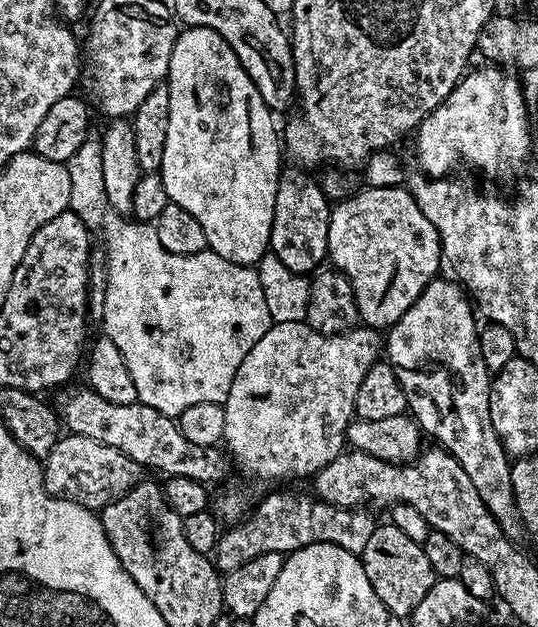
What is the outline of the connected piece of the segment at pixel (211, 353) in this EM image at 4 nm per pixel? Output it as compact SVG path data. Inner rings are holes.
M91 135L81 145L80 151L76 151L76 155L65 162L72 179L69 212L75 213L87 229L99 229L102 232L108 291L104 295L101 332L112 339L120 355L124 355L124 363L128 363L128 372L132 374L132 383L136 383L136 395L143 405L156 407L156 411L175 419L180 411L196 403L225 405L232 379L240 363L244 363L244 355L248 355L248 351L252 351L252 347L264 339L272 324L257 268L228 263L228 259L220 259L220 255L209 251L176 255L160 247L160 239L147 235L145 224L135 223L110 208L104 195L104 162L100 159L101 154L101 140Z

